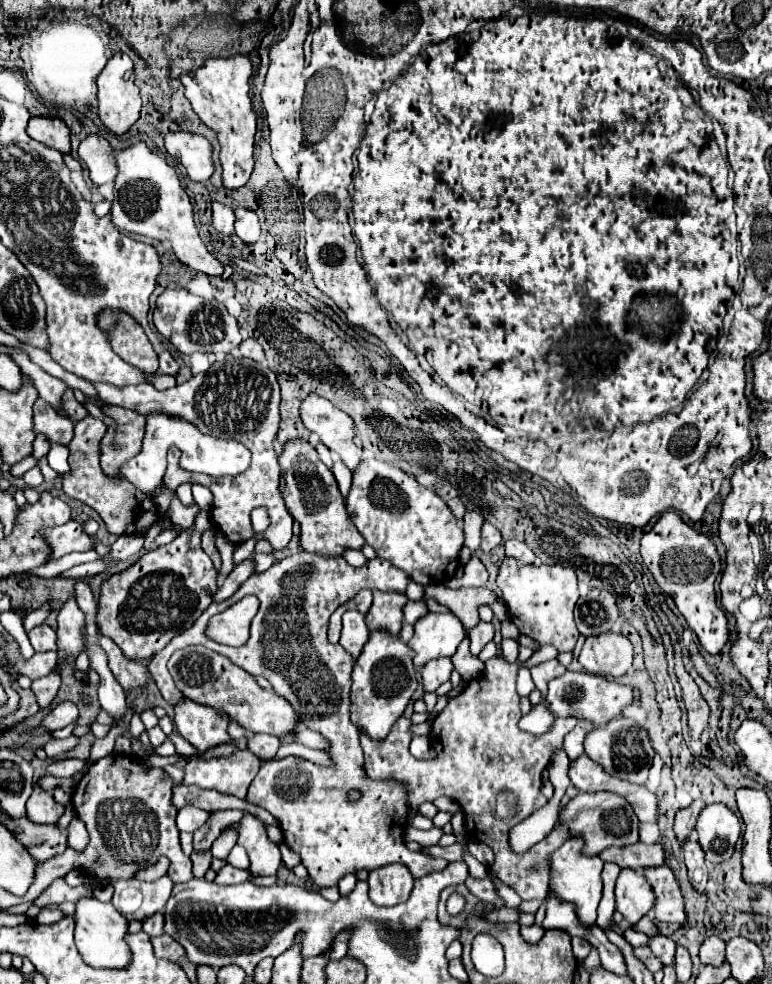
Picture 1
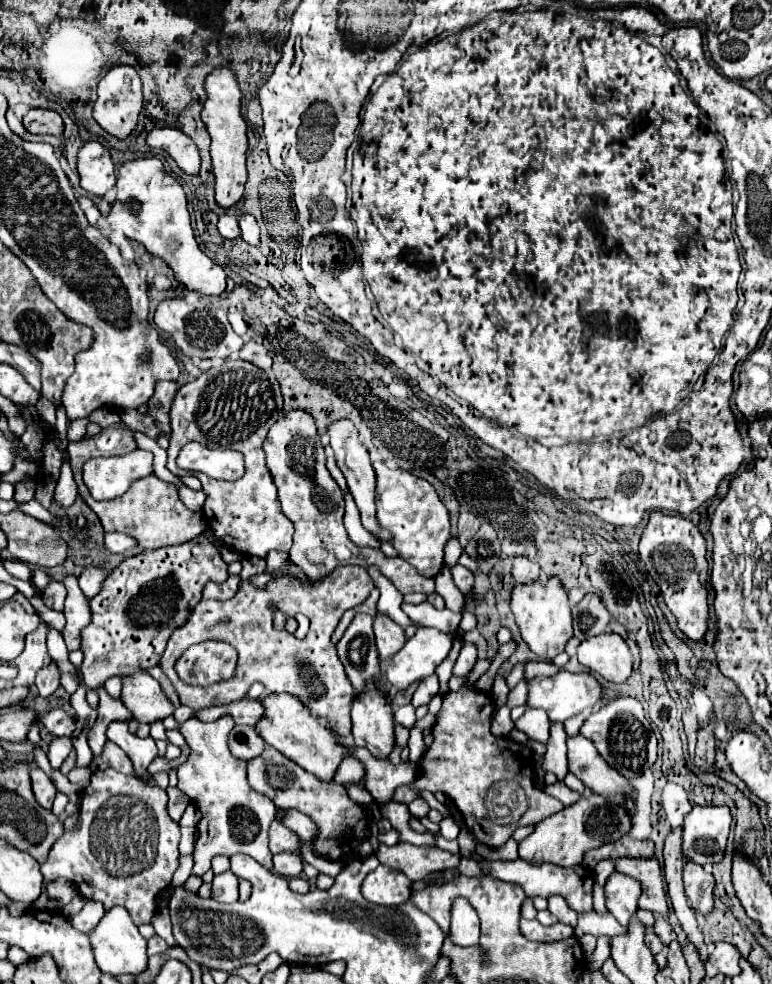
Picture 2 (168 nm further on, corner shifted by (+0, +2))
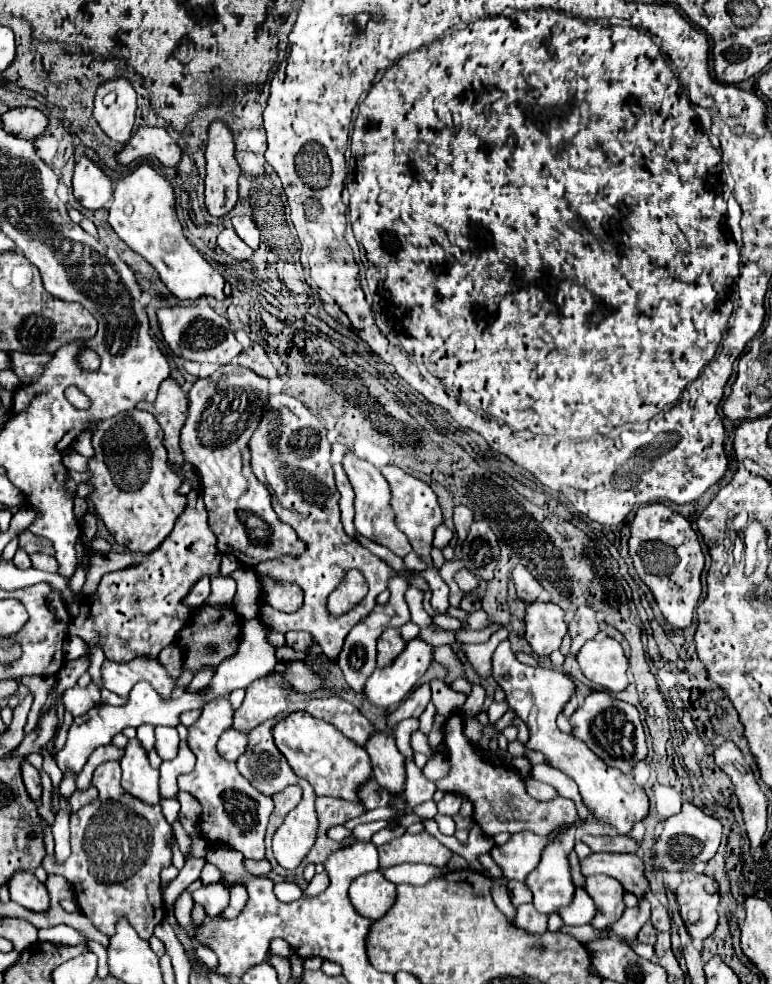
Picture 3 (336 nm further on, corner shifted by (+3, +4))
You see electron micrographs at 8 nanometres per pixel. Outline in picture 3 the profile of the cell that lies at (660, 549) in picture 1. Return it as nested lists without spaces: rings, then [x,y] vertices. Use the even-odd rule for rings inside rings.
[[[661,502],[641,506],[631,522],[629,556],[633,558],[637,576],[651,588],[663,618],[675,628],[689,626],[701,596],[701,572],[705,562],[699,538],[689,526],[689,520]]]

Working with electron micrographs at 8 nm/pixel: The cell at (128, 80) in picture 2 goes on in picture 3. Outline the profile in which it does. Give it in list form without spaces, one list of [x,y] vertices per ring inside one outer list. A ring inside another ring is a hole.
[[[115,78],[99,86],[95,94],[93,116],[101,130],[115,142],[127,142],[133,136],[137,94],[129,80]]]

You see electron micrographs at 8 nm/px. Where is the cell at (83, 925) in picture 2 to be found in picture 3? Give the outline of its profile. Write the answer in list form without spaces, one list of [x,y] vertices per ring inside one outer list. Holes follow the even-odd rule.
[[[59,924],[59,926],[47,928],[47,930],[39,930],[39,940],[47,940],[47,942],[55,942],[55,944],[83,944],[83,940],[87,940],[87,938],[81,936],[73,928]]]

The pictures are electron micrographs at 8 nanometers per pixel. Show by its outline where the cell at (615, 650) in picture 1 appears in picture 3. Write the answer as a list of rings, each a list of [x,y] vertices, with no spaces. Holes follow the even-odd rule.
[[[605,636],[585,642],[577,662],[591,682],[607,688],[609,692],[621,692],[629,686],[627,658],[621,644],[613,638]]]

